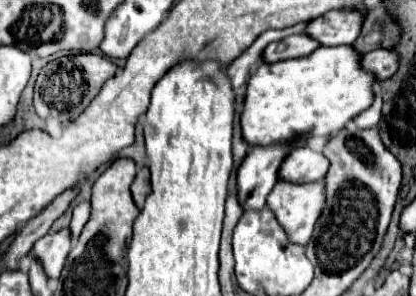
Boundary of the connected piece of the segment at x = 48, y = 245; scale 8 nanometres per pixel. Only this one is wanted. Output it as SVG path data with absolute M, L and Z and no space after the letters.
M61 229L61 231L47 233L45 237L41 237L35 243L31 255L41 257L41 263L45 265L45 273L49 273L51 279L57 279L69 255L69 249L71 249L71 231Z

